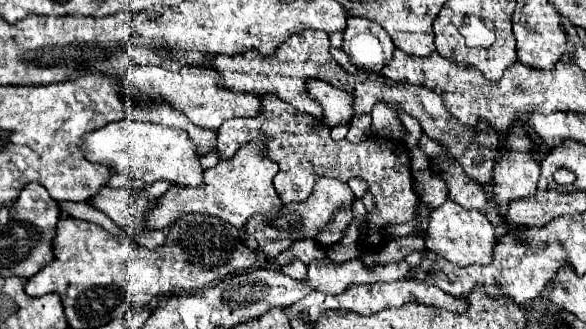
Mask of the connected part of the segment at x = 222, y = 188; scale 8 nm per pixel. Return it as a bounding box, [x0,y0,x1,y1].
[146,138,280,230]

